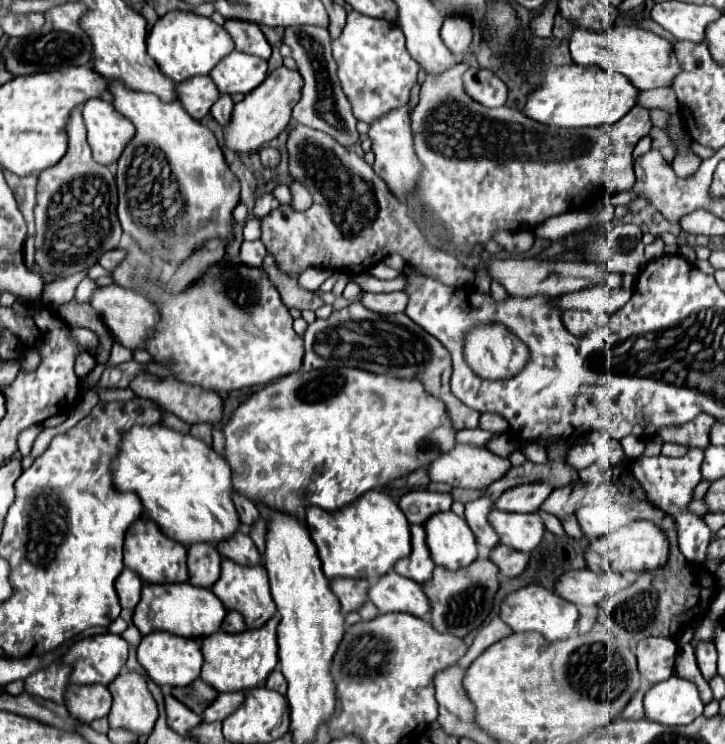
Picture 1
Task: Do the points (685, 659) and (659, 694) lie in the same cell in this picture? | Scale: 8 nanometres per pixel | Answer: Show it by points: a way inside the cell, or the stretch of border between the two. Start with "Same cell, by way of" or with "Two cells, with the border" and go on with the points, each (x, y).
Two cells, with the border (675, 674), (688, 681), (692, 681), (698, 688), (700, 697), (705, 704)

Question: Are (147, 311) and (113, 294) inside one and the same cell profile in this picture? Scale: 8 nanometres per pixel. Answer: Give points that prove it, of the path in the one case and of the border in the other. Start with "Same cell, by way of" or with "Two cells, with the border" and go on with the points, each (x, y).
Same cell, by way of (131, 300)

